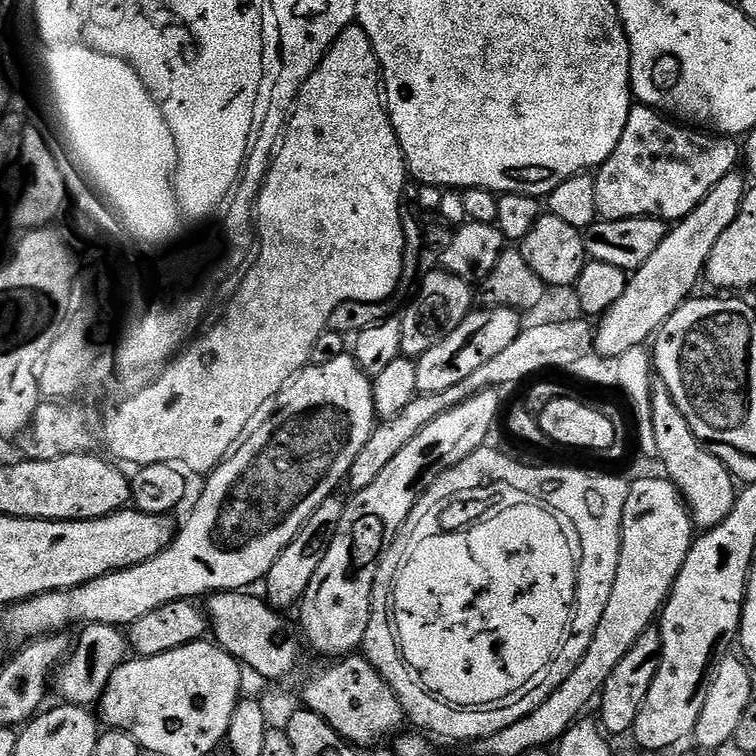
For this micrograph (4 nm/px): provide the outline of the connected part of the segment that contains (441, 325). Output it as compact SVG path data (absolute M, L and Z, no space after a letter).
M437 270L432 272L420 284L420 289L416 292L416 297L412 300L412 305L405 310L404 316L399 317L402 326L402 346L401 353L409 358L418 358L426 354L426 350L434 350L438 342L442 342L458 326L468 313L474 308L474 288L469 281L458 278L454 274Z

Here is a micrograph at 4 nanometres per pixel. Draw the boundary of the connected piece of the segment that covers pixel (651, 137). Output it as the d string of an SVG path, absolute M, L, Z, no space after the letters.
M637 103L630 110L626 130L614 154L594 172L599 219L652 216L655 220L679 222L699 206L722 178L733 175L732 167L741 160L742 148L735 139L685 126Z

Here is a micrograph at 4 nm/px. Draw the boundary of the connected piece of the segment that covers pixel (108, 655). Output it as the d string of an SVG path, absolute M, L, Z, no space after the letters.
M86 624L79 629L80 637L75 637L74 647L67 655L62 667L54 676L54 692L65 704L79 708L99 705L106 686L124 661L129 659L130 645L127 635L114 624Z

